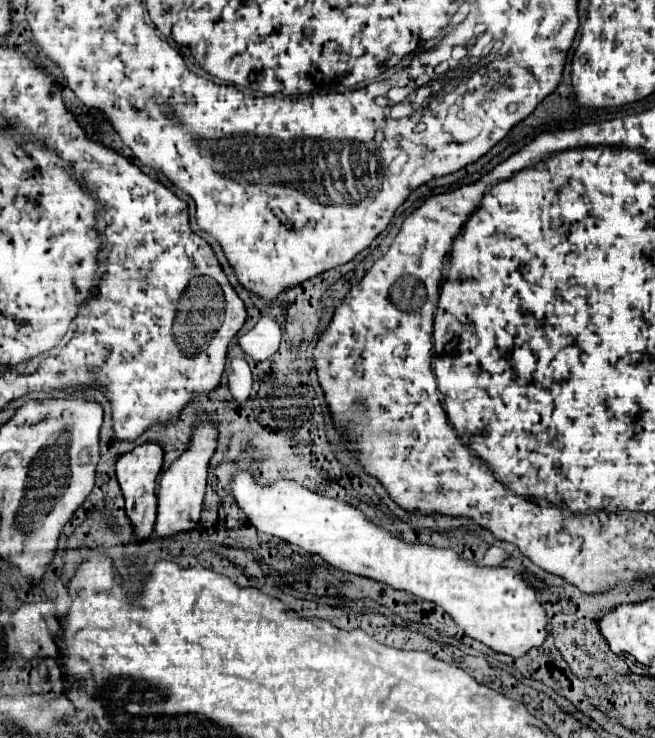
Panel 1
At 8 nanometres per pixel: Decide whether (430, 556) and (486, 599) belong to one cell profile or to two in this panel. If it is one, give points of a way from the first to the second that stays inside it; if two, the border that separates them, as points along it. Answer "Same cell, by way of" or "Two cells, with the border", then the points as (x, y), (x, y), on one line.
Same cell, by way of (455, 581)

